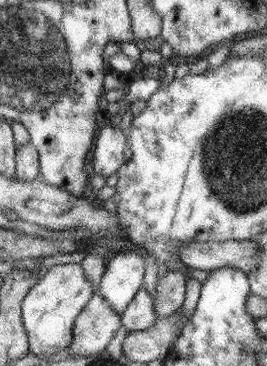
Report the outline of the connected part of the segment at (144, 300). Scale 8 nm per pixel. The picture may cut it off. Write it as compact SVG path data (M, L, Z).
M144 286L137 291L120 317L122 325L130 332L147 330L156 323L158 316L154 311L154 301Z

